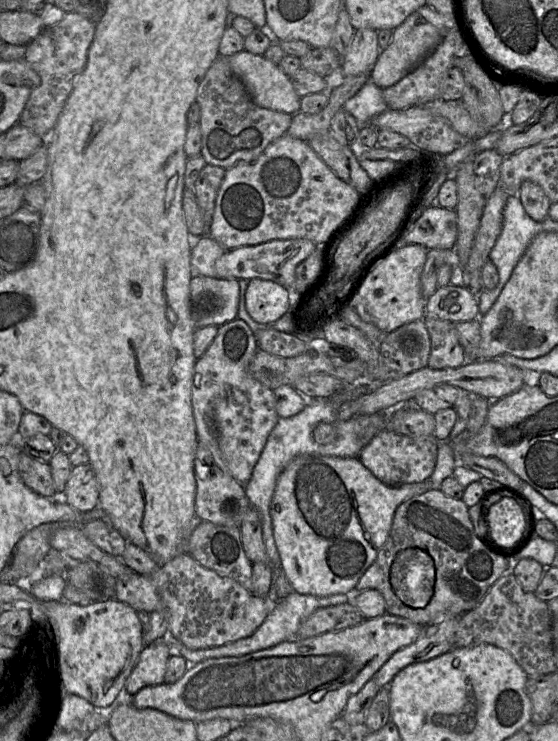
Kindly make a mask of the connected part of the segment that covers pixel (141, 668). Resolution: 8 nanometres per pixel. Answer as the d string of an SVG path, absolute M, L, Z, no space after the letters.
M167 639L147 644L142 649L138 661L125 683L125 691L130 696L146 686L164 683L171 645Z

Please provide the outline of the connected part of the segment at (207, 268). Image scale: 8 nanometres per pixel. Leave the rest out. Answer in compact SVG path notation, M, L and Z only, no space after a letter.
M209 235L193 239L191 265L196 275L216 278L216 261L227 250Z

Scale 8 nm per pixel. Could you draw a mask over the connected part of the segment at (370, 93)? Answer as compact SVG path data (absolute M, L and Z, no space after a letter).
M369 80L343 105L343 109L356 119L359 130L360 127L368 125L375 116L387 109L382 91L383 89Z

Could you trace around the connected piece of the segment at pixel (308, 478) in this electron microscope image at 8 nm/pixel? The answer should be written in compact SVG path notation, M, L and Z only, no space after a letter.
M318 454L296 456L279 475L270 506L281 564L294 591L319 597L353 594L358 581L387 542L397 507L430 489L437 488L432 488L428 480L388 486L376 478L359 458Z

